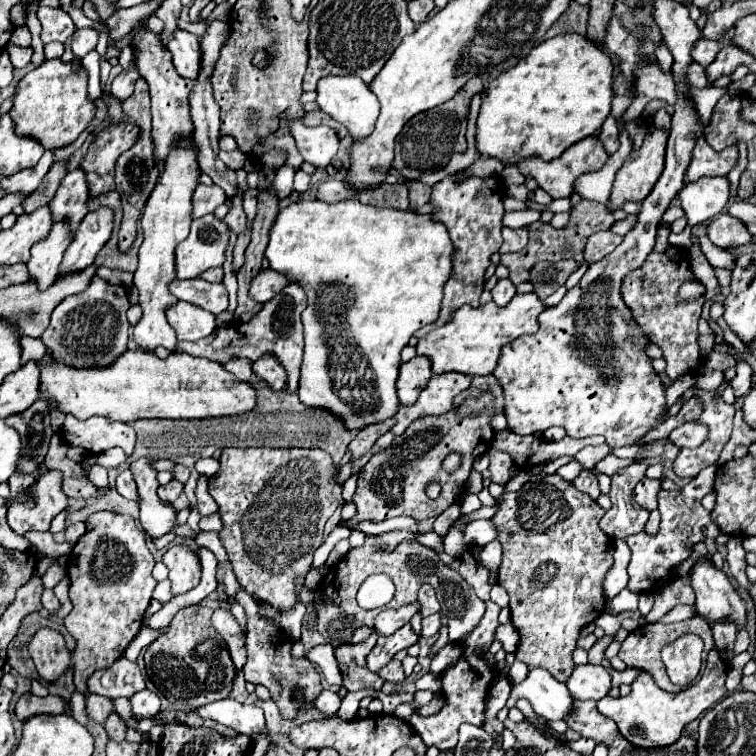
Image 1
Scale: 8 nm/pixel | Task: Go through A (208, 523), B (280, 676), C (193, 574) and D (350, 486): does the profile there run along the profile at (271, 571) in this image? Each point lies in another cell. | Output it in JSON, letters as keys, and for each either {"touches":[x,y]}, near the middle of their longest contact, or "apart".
{"A":{"touches":[221,519]},"B":{"touches":[246,591]},"C":"apart","D":{"touches":[341,493]}}

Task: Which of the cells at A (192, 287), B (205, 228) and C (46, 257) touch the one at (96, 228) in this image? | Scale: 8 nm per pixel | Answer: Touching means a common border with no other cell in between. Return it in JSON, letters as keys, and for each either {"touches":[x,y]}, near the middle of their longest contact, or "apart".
{"A":"apart","B":"apart","C":{"touches":[63,254]}}

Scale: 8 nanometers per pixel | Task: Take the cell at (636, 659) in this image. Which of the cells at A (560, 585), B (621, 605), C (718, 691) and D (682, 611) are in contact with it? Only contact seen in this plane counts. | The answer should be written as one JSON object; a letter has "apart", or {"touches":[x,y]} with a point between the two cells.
{"A":"apart","B":"apart","C":{"touches":[657,684]},"D":{"touches":[676,621]}}

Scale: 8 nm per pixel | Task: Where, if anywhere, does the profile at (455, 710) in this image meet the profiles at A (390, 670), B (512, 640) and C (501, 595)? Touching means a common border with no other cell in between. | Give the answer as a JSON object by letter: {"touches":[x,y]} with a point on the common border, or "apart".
{"A":"apart","B":{"touches":[495,631]},"C":{"touches":[495,603]}}

